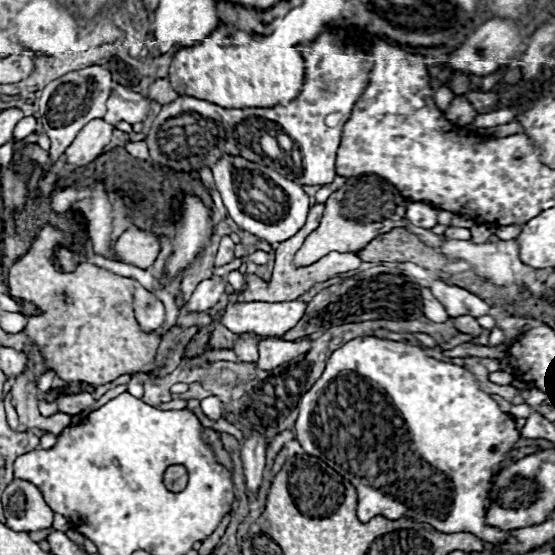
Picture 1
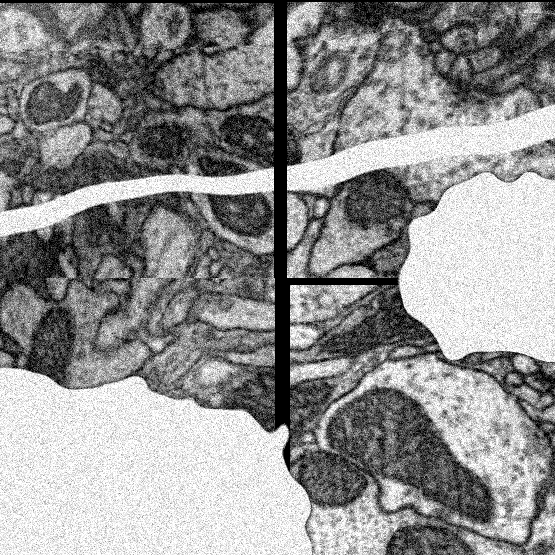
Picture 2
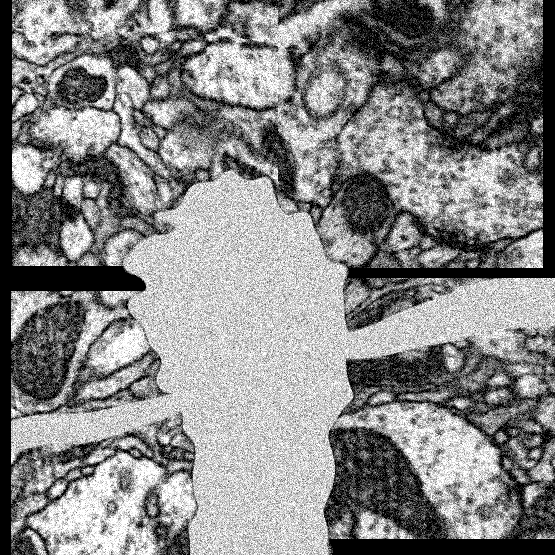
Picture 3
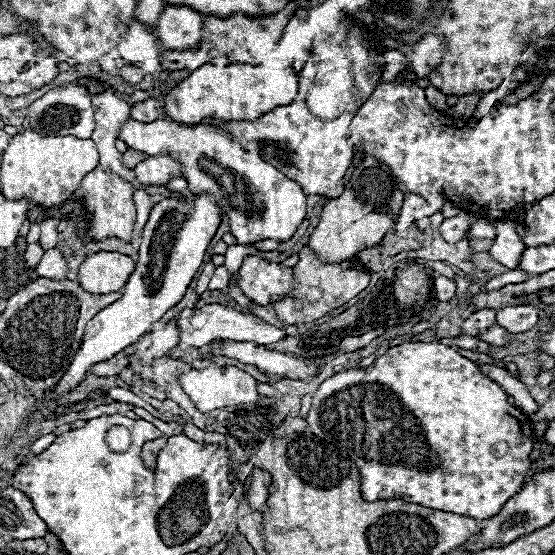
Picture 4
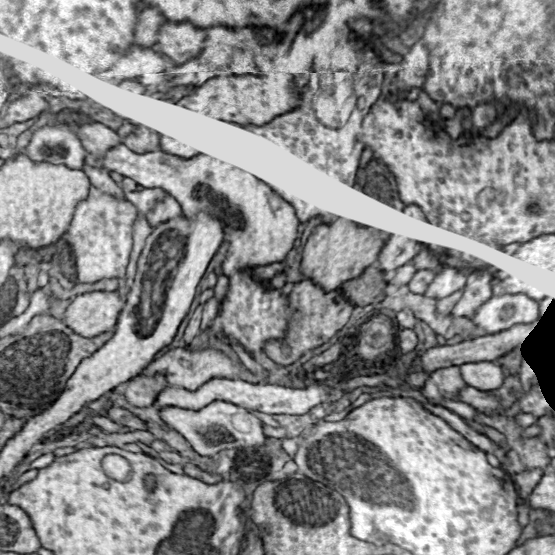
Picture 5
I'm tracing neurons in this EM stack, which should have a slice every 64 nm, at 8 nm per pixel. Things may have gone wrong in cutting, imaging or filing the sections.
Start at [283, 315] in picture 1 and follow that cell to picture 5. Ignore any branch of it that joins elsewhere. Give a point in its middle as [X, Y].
[184, 369]

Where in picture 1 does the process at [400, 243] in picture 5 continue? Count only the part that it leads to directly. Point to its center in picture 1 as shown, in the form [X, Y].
[422, 215]

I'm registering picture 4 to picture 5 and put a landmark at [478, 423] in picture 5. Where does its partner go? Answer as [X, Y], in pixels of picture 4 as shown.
[504, 365]

